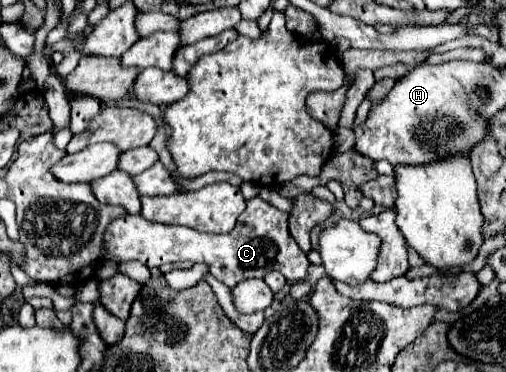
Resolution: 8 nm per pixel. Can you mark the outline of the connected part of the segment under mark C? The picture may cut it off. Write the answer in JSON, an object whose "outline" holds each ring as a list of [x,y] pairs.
{"outline":[[[254,197],[248,201],[246,211],[240,215],[236,227],[230,233],[200,233],[192,227],[182,225],[162,225],[148,221],[142,215],[124,215],[108,225],[104,233],[106,255],[116,263],[124,261],[142,261],[148,267],[160,267],[164,263],[192,261],[208,265],[210,275],[218,281],[234,287],[236,283],[250,277],[264,277],[268,271],[280,271],[290,283],[302,281],[308,275],[306,253],[296,245],[294,237],[288,231],[288,213],[276,209],[268,201]]]}

